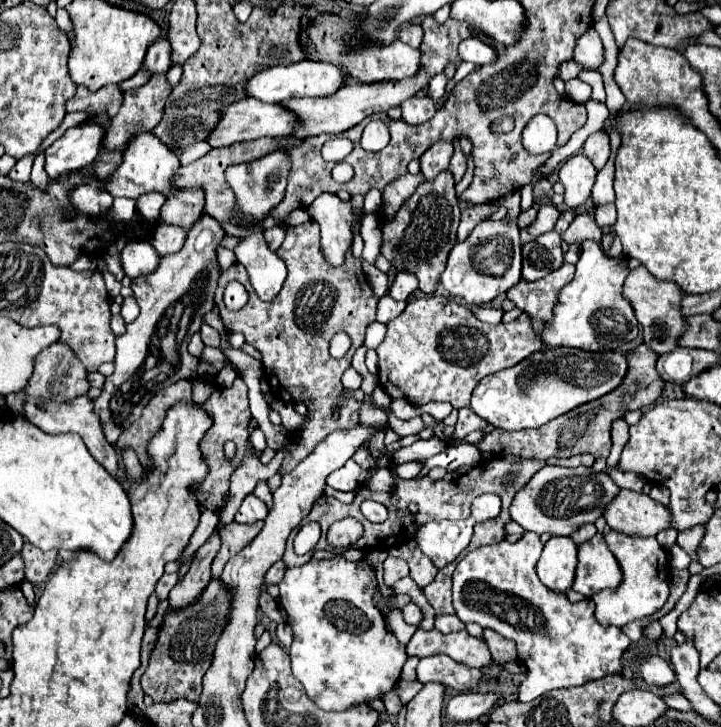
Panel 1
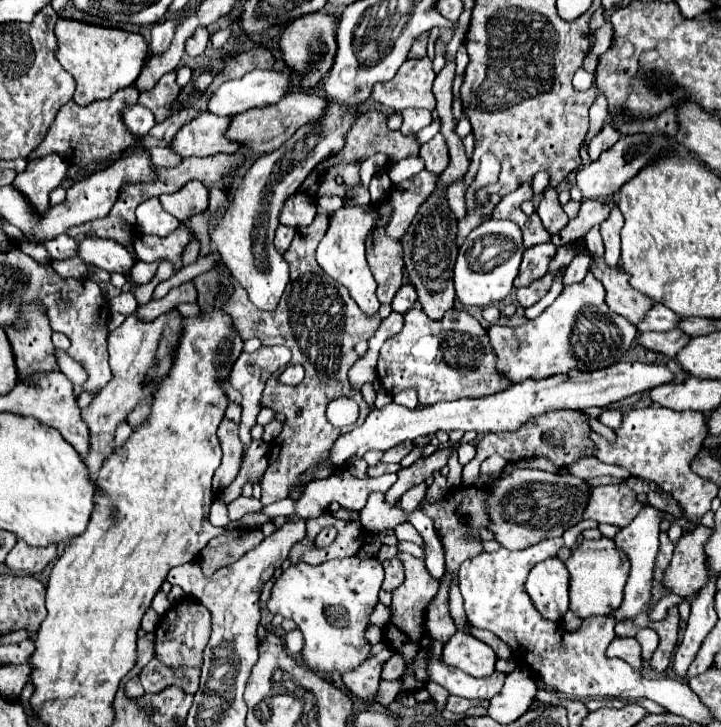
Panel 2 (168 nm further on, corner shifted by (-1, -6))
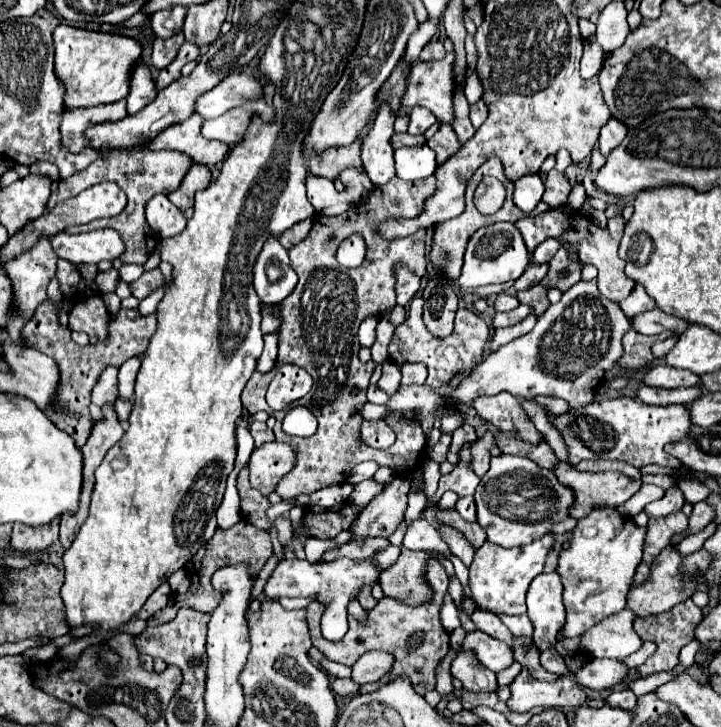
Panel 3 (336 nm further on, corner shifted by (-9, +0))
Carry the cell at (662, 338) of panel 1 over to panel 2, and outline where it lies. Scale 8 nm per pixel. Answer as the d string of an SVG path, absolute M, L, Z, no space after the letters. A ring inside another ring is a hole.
M592 257L590 263L590 271L594 273L594 277L604 283L606 289L606 305L610 307L610 311L626 317L630 323L638 323L644 319L646 311L650 311L650 307L654 305L654 301L646 295L642 295L640 291L632 289L628 279L630 275L626 271L618 267L608 267L604 257Z

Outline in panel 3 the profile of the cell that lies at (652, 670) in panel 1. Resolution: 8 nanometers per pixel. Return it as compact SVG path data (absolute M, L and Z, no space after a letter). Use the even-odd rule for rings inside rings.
M630 609L600 621L592 629L582 635L580 649L594 657L608 657L608 659L624 659L630 653L642 647L642 639L634 633L634 619L638 615Z

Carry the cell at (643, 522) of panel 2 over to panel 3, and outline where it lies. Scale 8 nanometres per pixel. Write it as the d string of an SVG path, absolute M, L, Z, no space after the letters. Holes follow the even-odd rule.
M670 487L662 499L648 503L648 505L644 507L644 513L646 513L650 519L652 519L652 517L666 517L666 515L670 515L670 513L674 513L674 511L682 511L684 503L686 503L686 499L684 499L682 491L680 491L678 487Z

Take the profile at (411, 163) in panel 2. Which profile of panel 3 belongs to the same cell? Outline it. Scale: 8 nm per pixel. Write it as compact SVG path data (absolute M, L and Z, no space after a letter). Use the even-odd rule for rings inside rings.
M428 145L402 147L394 153L394 161L396 161L396 175L406 181L430 177L436 169L434 151L430 151Z

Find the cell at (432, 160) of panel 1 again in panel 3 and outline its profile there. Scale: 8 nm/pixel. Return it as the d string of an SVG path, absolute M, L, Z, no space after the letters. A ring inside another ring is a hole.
M444 123L444 125L434 133L434 137L428 139L428 147L436 153L436 161L438 161L438 163L448 161L448 159L460 149L460 143L458 143L458 137L456 137L452 125Z

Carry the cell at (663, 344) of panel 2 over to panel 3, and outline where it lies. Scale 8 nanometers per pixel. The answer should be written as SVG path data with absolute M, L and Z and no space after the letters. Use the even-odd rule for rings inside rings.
M628 331L626 337L622 339L624 355L620 357L618 365L622 365L626 371L640 369L640 367L648 365L650 363L650 347L656 341L664 341L664 339L670 339L670 337L674 337L672 331L666 331L666 333L660 333L660 335L642 335L642 333L636 333L636 331Z

